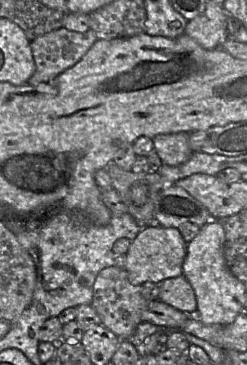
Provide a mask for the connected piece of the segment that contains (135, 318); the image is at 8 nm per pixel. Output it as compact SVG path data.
M108 266L102 269L93 285L91 305L101 319L101 325L113 332L120 340L128 340L142 322L141 313L147 304L142 295L142 285L133 285L125 269Z

